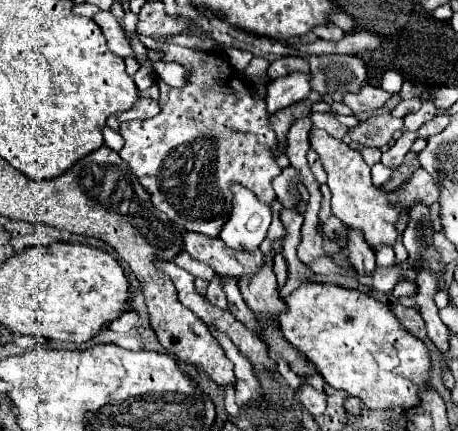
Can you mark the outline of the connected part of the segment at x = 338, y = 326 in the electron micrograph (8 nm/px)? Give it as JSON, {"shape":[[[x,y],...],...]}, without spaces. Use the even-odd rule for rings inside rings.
{"shape":[[[305,282],[287,298],[283,298],[283,302],[287,306],[287,310],[279,314],[279,328],[283,332],[283,338],[295,346],[309,362],[313,362],[315,370],[325,378],[329,386],[345,390],[349,396],[361,398],[363,404],[371,410],[407,410],[419,404],[417,394],[423,384],[429,382],[429,352],[421,340],[411,336],[399,324],[387,306],[359,290],[347,290],[327,282]]]}

